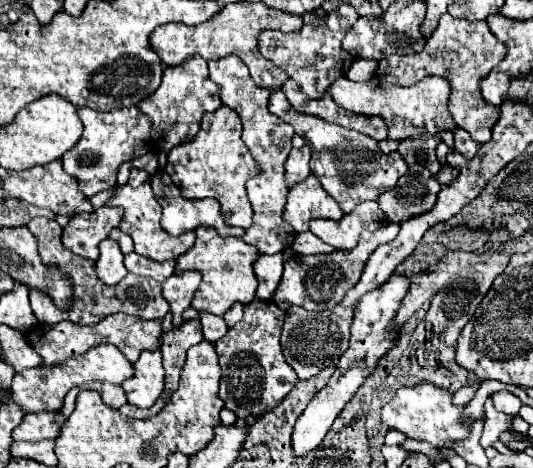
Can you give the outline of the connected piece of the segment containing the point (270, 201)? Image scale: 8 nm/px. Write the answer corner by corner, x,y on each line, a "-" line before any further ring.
224,57
218,61
210,61
208,67
210,67
210,79
216,85
220,85
222,103
240,115
242,127
244,127
242,141
246,143
252,157
262,167
262,173
246,183
248,197
250,197
250,203
254,209
254,223
250,229
246,229
242,239
268,255
286,251
286,249
290,249
290,245
294,241
294,229
290,229
290,225
286,225
286,221
282,219
282,211
284,211
286,197
288,197
288,185
284,179
284,163
292,149
294,129
292,129
292,125
284,123
282,119
276,119
268,111
270,91
254,85
246,65
238,57

